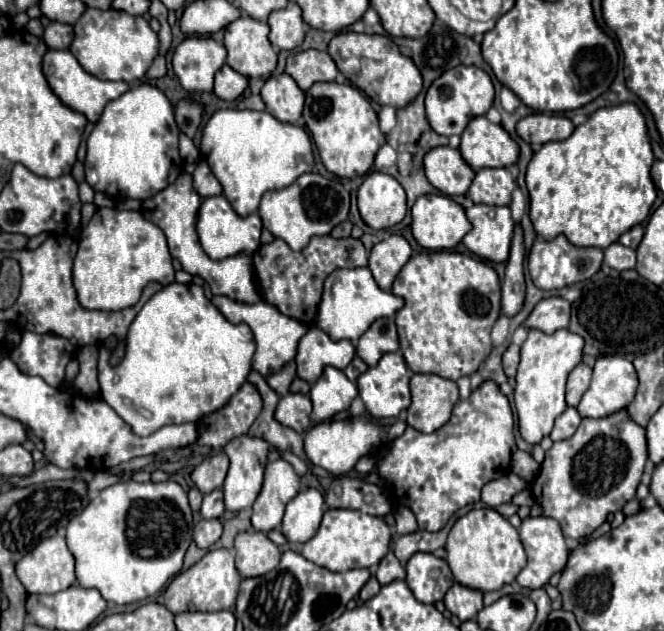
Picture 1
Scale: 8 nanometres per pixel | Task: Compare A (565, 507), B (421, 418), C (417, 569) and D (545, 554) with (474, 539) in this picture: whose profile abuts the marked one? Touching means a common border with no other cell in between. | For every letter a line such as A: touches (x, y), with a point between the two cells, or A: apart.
A: apart
B: apart
C: touches (450, 569)
D: touches (525, 555)

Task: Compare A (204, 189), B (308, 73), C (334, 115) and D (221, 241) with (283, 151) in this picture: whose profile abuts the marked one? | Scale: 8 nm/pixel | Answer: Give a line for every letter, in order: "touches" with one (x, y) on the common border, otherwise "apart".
A: touches (213, 174)
B: apart
C: touches (309, 135)
D: touches (234, 209)

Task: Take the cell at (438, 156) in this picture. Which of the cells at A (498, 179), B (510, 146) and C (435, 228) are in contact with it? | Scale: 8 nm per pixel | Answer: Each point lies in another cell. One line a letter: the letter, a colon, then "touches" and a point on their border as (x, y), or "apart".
A: touches (470, 183)
B: touches (465, 160)
C: touches (443, 194)

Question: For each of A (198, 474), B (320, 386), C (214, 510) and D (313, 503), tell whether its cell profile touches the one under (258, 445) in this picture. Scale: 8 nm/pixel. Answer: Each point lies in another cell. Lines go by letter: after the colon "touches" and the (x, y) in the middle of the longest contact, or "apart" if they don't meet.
A: touches (228, 467)
B: apart
C: touches (223, 500)
D: apart

